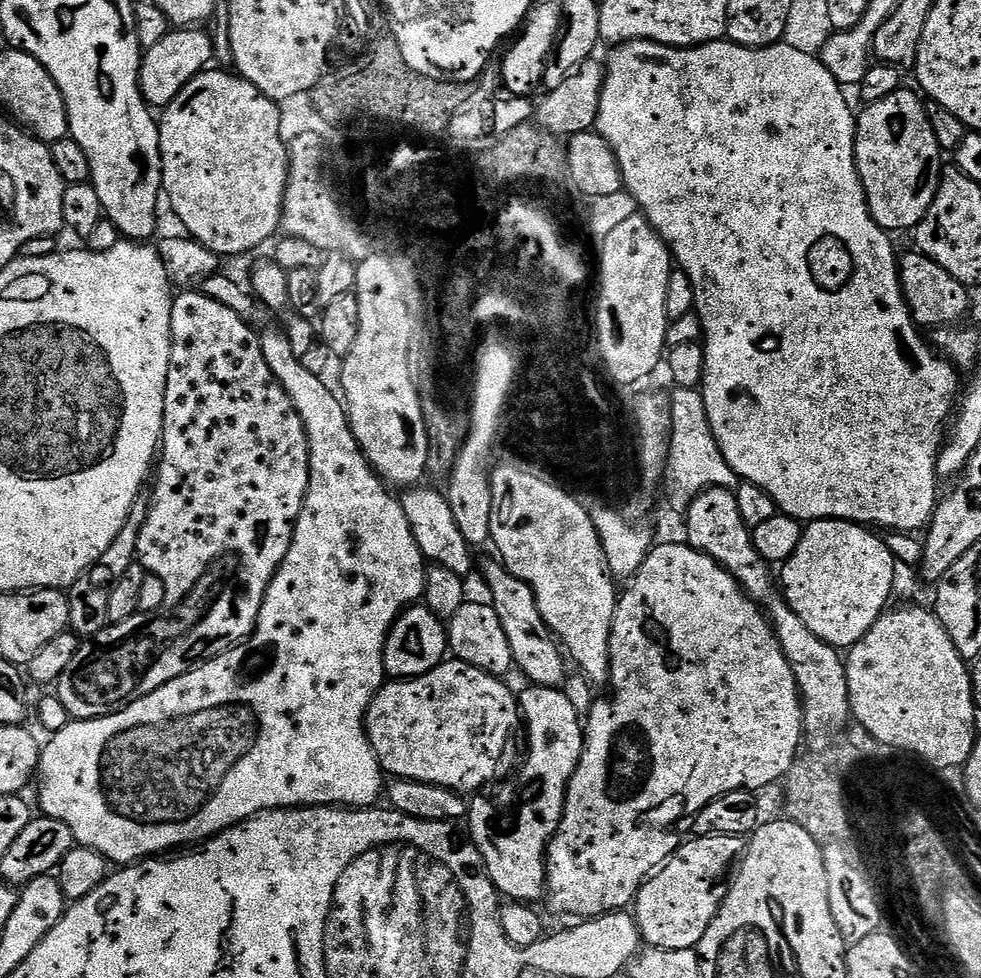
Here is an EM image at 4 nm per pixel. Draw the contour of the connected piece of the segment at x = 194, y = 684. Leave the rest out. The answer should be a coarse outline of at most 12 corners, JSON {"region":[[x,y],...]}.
{"region":[[259,333],[308,489],[256,629],[51,733],[116,866],[371,808],[426,561],[339,395]]}

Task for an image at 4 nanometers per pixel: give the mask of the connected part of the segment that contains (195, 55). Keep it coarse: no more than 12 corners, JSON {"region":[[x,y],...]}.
{"region":[[200,26],[169,30],[140,61],[140,93],[153,109],[213,63]]}

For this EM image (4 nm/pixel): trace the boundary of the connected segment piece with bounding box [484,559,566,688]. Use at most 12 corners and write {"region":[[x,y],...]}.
{"region":[[503,563],[484,564],[491,606],[515,667],[560,688],[566,656],[534,590]]}

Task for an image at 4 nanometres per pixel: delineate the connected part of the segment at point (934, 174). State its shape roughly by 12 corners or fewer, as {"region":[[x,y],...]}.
{"region":[[901,86],[856,116],[856,165],[889,234],[934,202],[942,149]]}

